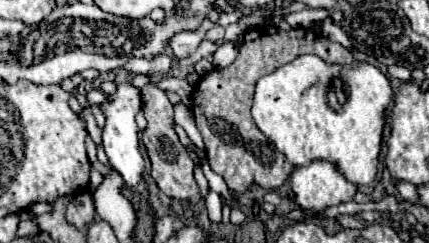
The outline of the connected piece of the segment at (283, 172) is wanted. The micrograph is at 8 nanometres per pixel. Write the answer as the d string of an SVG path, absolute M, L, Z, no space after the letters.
M261 26L261 28L253 28L249 32L243 34L243 42L239 46L239 56L235 58L235 62L227 68L215 68L209 74L205 74L201 78L201 82L195 88L193 94L193 116L197 122L199 132L203 134L205 140L205 154L207 160L211 164L211 170L219 176L225 178L229 190L233 192L245 192L249 186L259 184L263 188L279 188L283 186L283 182L291 176L293 172L293 164L269 142L269 138L255 126L253 118L251 118L251 104L253 104L253 90L255 90L255 82L257 78L273 72L277 66L283 66L287 62L291 62L293 58L297 58L299 54L315 54L319 58L323 58L325 62L337 62L337 64L351 64L353 62L353 54L351 50L347 50L345 46L331 42L329 38L315 34L313 30L307 28L295 28L291 32L285 32L277 26Z

